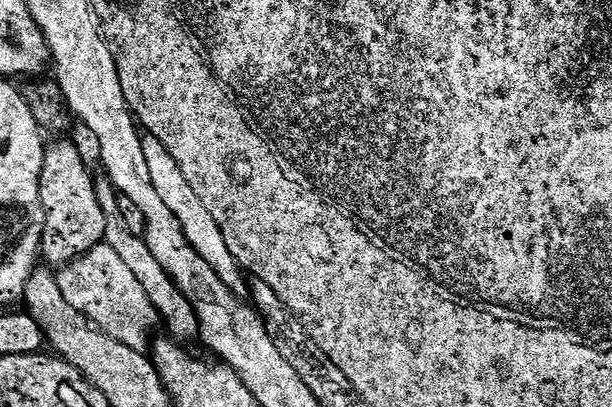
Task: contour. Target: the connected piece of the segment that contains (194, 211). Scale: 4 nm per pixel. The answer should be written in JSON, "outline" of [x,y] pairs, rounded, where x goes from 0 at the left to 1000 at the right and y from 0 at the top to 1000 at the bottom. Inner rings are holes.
{"outline":[[[235,329],[232,342],[237,400],[242,408],[243,435],[248,437],[250,464],[258,484],[296,545],[297,570],[302,572],[304,590],[312,607],[320,612],[324,627],[342,651],[348,654],[348,666],[361,681],[361,690],[391,735],[405,737],[408,732],[407,695],[391,654],[391,646],[374,622],[374,607],[366,592],[368,577],[361,572],[355,543],[343,528],[342,514],[328,496],[328,484],[310,462],[309,445],[301,435],[296,410],[289,396],[283,393],[281,378],[257,344],[243,329]]]}

